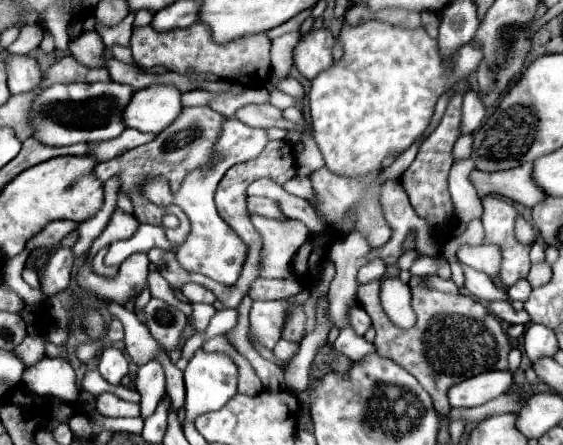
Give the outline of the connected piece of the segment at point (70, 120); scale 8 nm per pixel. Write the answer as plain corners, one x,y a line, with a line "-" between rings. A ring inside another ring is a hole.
93,82
93,84
53,84
43,90
33,102
35,138
47,146
69,146
77,142
105,142
117,138
123,126
123,110
131,100
133,90
119,82

